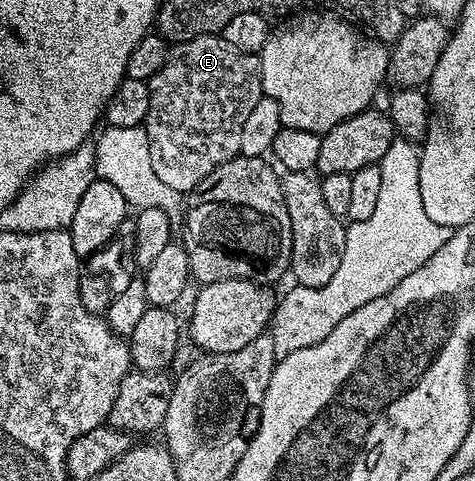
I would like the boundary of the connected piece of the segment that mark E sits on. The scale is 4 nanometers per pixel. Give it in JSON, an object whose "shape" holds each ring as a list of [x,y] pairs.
{"shape":[[[219,34],[197,36],[193,40],[176,42],[168,49],[165,68],[148,78],[149,112],[145,129],[149,136],[149,156],[153,172],[169,188],[180,192],[195,189],[209,172],[236,157],[241,148],[241,128],[257,100],[264,97],[263,77],[259,71],[259,54],[242,54]]]}

